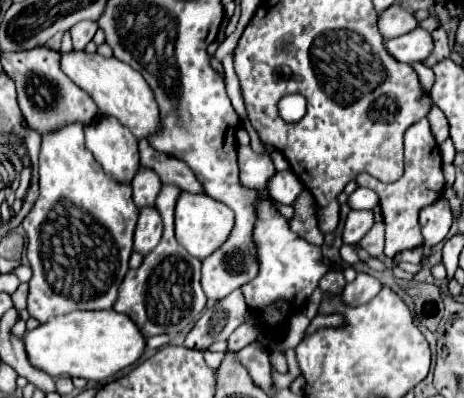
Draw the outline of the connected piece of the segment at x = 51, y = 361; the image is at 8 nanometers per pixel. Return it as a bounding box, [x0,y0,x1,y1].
[24,310,144,382]

